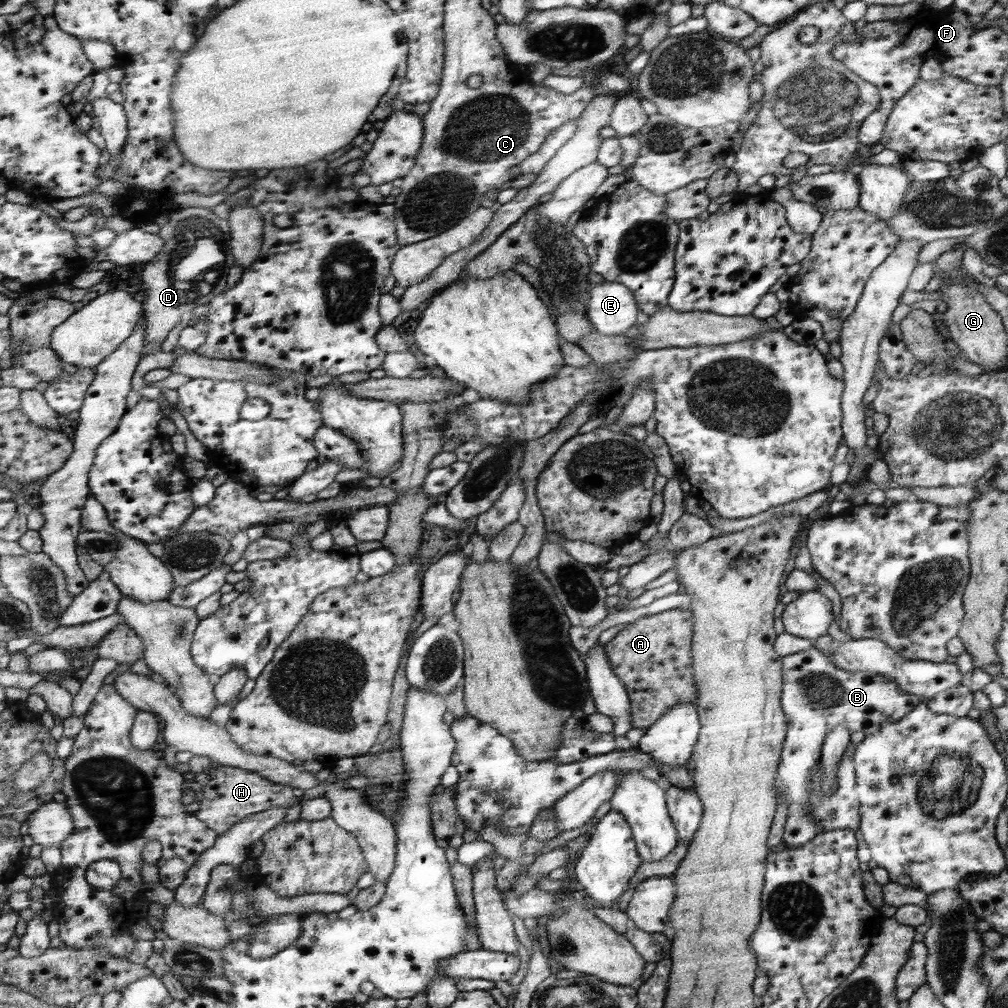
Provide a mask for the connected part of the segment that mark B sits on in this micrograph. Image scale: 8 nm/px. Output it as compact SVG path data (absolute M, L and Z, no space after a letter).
M814 646L781 657L781 661L781 708L788 718L788 735L784 740L780 768L777 769L775 789L776 792L783 792L788 803L788 817L782 840L792 847L809 843L824 832L822 821L818 821L809 812L809 800L814 792L813 769L821 760L821 748L826 736L834 728L846 728L850 734L863 732L870 735L880 731L886 723L905 718L922 703L927 703L927 708L935 714L948 714L958 718L968 718L973 707L972 692L962 684L938 693L929 701L922 701L920 697L902 692L888 676L868 671L848 672L838 668Z

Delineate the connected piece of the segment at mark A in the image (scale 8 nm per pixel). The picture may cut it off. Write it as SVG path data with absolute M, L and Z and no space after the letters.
M682 609L642 616L605 644L613 671L629 690L633 728L646 730L653 727L678 703L698 700L692 657L693 621L693 612Z

